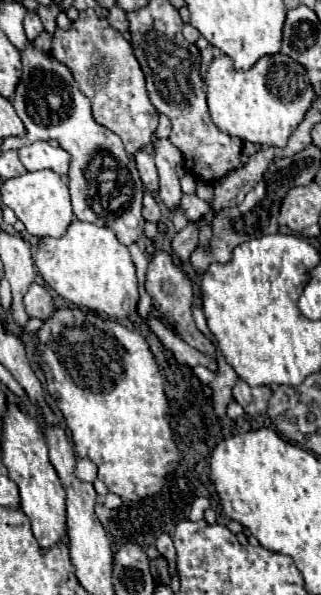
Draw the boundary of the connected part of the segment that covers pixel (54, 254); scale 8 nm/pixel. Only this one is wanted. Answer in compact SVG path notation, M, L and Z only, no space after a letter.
M73 221L63 237L43 237L37 245L35 267L51 289L77 307L85 307L119 321L137 311L139 283L135 265L129 249L117 241L109 227Z

